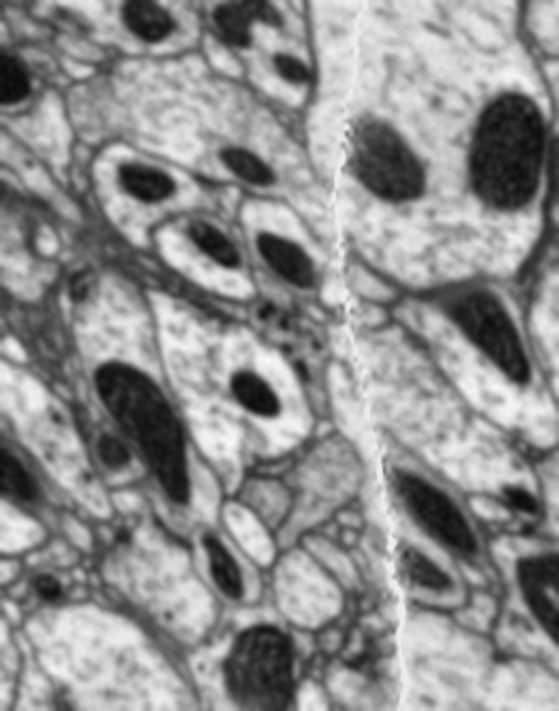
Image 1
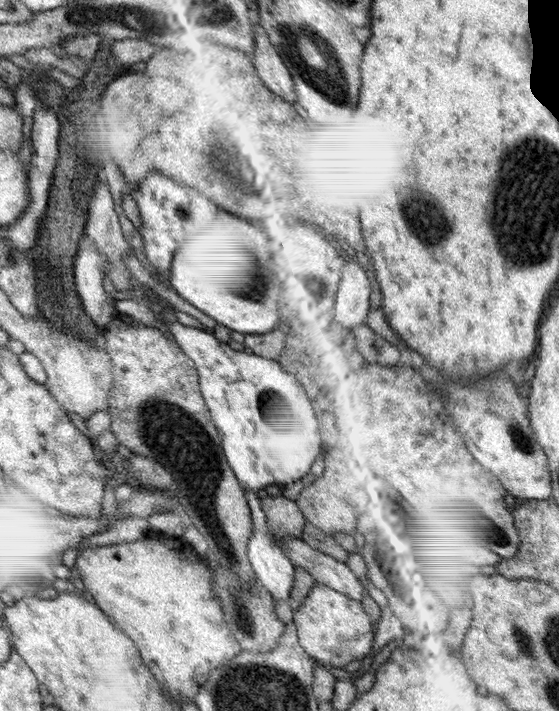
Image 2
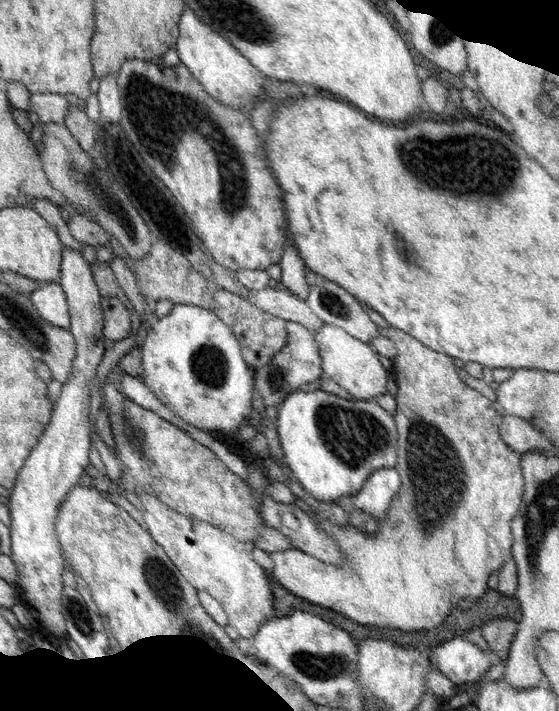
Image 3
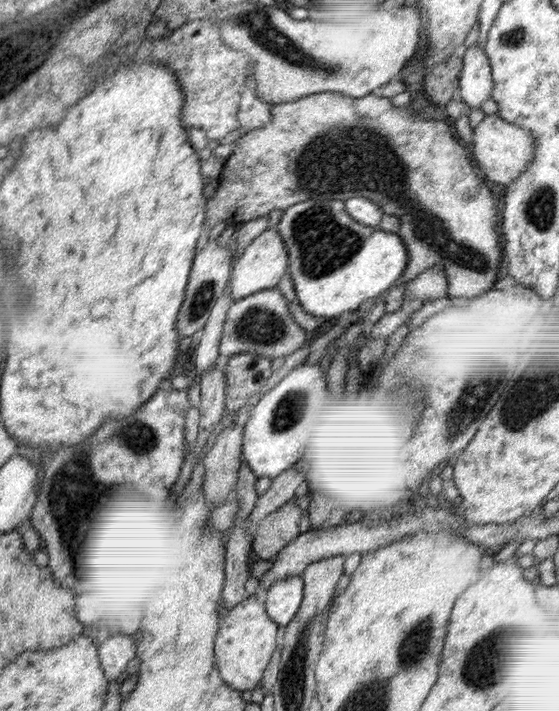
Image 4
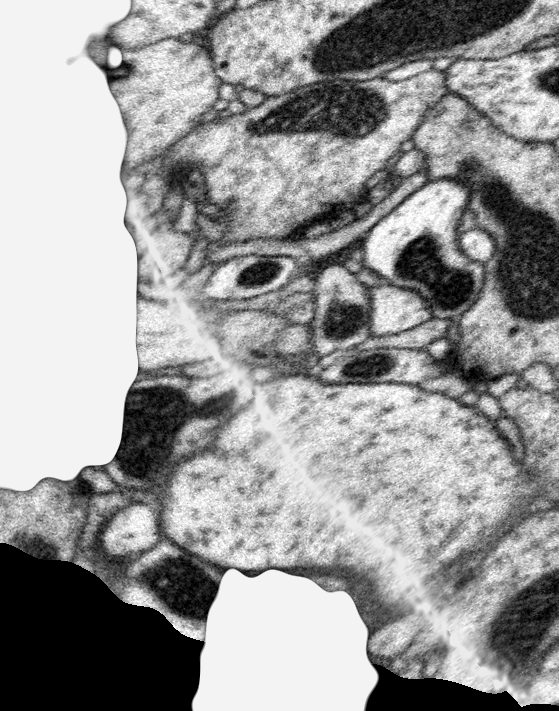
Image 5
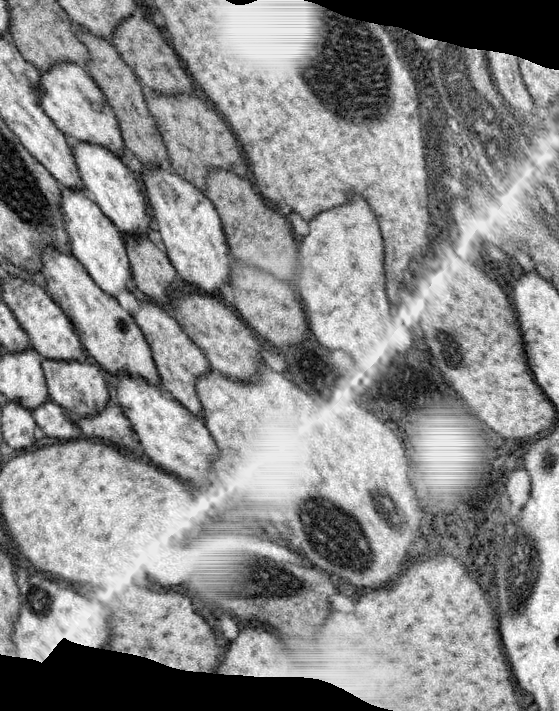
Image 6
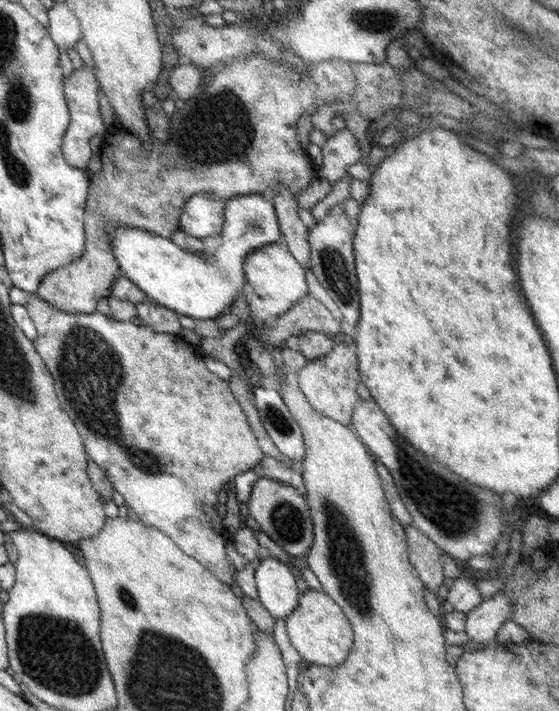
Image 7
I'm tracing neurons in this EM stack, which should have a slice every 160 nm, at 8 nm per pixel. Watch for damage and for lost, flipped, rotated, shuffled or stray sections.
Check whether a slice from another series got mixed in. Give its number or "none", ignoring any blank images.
6

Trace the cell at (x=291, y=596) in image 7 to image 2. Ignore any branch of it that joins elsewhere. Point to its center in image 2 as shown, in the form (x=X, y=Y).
(x=274, y=571)

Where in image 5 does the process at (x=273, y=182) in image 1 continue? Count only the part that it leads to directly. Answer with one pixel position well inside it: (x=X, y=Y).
(x=544, y=286)

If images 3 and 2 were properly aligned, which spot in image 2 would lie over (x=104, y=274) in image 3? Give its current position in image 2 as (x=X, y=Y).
(x=321, y=541)

